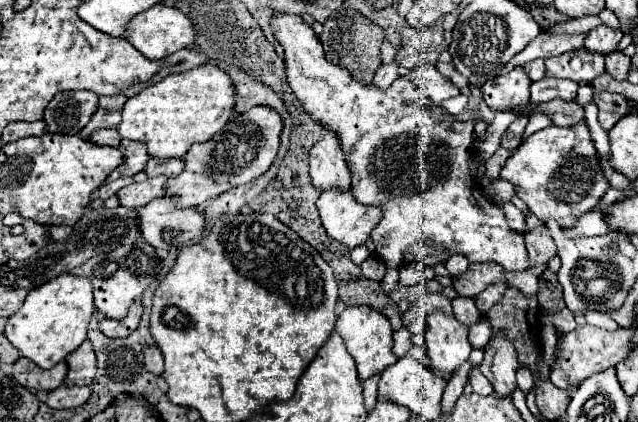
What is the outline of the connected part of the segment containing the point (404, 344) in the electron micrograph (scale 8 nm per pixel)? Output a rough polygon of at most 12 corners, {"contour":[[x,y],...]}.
{"contour":[[407,328],[393,332],[393,354],[401,358],[411,348]]}

